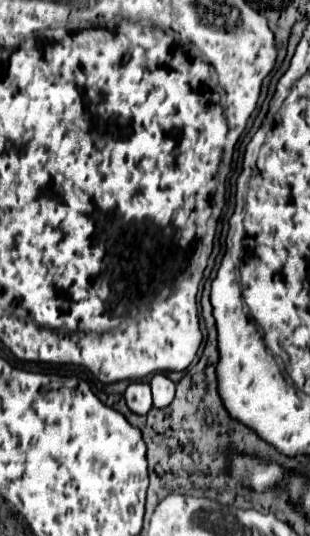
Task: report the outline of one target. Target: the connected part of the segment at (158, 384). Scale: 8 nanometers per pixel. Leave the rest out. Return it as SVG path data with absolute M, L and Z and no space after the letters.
M154 374L154 378L150 380L150 388L152 388L152 398L156 408L166 408L172 404L176 384L170 378L166 378L164 374Z

